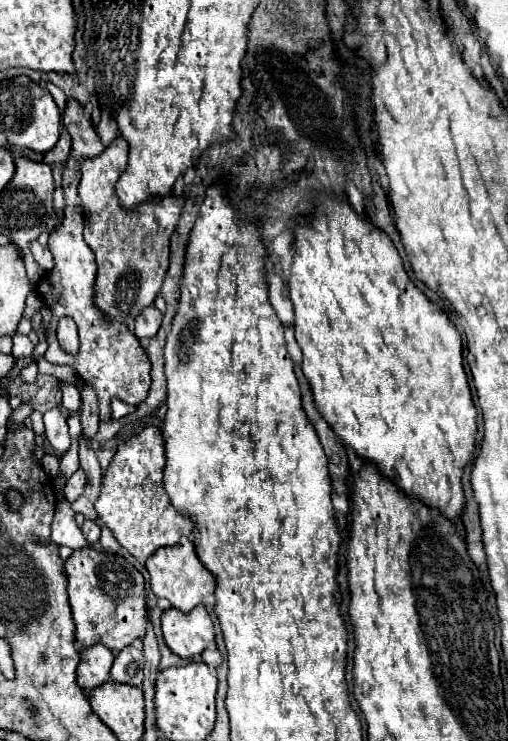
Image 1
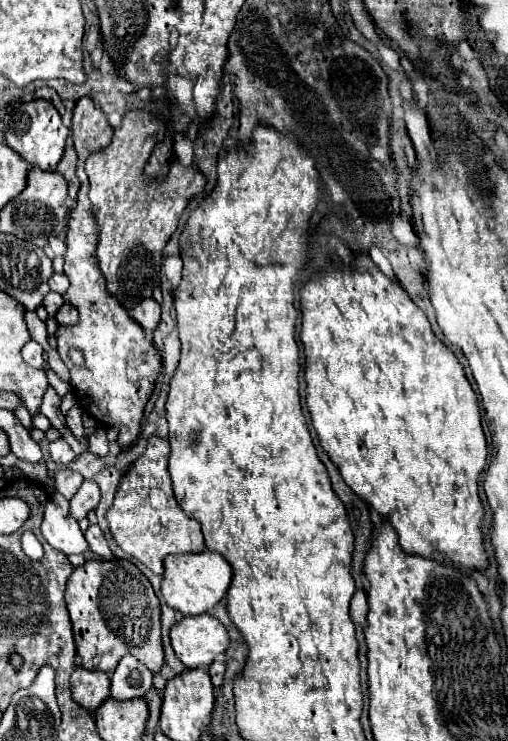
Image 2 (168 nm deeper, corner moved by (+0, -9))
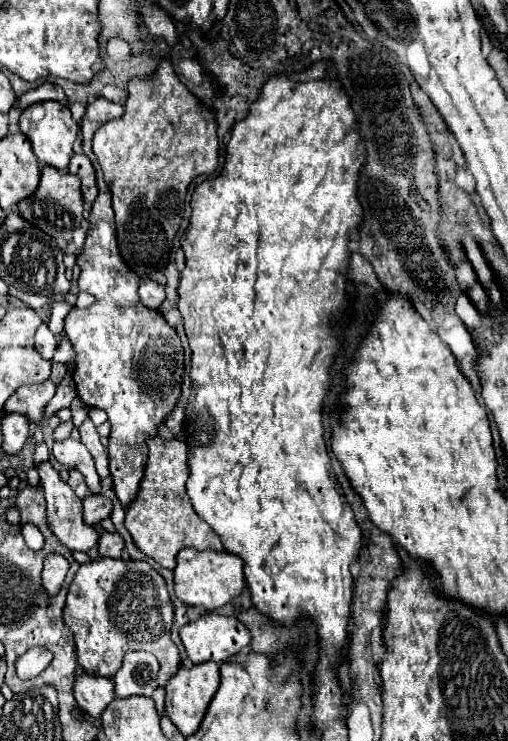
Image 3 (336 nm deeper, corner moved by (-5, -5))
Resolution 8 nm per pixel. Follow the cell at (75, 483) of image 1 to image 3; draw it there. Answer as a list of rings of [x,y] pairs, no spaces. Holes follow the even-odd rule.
[[[88,495],[84,497],[84,521],[88,525],[98,525],[102,519],[110,517],[112,501],[104,495]]]

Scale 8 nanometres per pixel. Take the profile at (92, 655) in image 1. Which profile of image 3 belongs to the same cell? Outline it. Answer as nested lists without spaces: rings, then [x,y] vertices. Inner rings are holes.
[[[86,673],[76,677],[74,699],[86,715],[98,719],[102,711],[110,705],[110,701],[114,701],[114,697],[114,685],[110,683],[110,679],[90,677]]]

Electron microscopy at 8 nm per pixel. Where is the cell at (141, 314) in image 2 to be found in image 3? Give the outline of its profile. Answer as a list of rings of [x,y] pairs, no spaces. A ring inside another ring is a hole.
[[[152,279],[142,281],[138,293],[140,293],[142,303],[146,307],[150,307],[150,309],[158,309],[162,305],[162,301],[164,301],[164,285],[158,283],[158,281],[152,281]]]

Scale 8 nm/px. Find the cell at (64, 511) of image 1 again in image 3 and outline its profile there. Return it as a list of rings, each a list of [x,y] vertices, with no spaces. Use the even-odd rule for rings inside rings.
[[[46,461],[38,467],[42,487],[44,487],[44,497],[46,497],[46,509],[48,509],[48,527],[50,531],[60,539],[62,545],[66,545],[70,551],[88,551],[98,543],[98,533],[94,527],[86,525],[82,519],[82,499],[74,495],[70,485],[60,479],[60,475],[52,469],[52,465]]]

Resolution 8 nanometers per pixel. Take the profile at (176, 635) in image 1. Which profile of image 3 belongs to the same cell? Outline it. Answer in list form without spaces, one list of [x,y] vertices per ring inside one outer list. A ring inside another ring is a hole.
[[[206,613],[180,629],[180,639],[192,663],[224,663],[250,643],[250,631],[236,617]]]

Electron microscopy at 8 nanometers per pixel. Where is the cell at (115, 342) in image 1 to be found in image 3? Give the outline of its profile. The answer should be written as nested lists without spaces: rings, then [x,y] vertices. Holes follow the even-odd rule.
[[[98,97],[90,103],[82,119],[82,147],[92,161],[98,177],[100,195],[88,215],[90,231],[84,243],[84,251],[78,257],[80,265],[80,291],[96,297],[96,303],[86,309],[70,311],[66,317],[64,333],[72,341],[78,361],[74,369],[74,383],[78,399],[88,407],[104,409],[110,421],[110,473],[114,479],[114,491],[124,509],[134,501],[144,467],[148,461],[146,441],[158,435],[158,425],[174,411],[182,393],[184,373],[184,349],[176,329],[172,329],[156,309],[142,305],[138,297],[140,277],[122,261],[116,243],[114,211],[110,205],[110,189],[102,177],[98,159],[92,151],[92,137],[104,123],[122,117],[124,107]]]

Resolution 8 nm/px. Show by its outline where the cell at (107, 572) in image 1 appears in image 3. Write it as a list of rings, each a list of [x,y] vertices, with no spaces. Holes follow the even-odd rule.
[[[100,557],[80,565],[68,589],[62,619],[74,633],[78,663],[88,675],[114,677],[122,657],[132,649],[132,639],[142,639],[142,649],[150,651],[160,661],[160,687],[180,669],[180,653],[170,639],[174,607],[166,581],[146,561]]]

